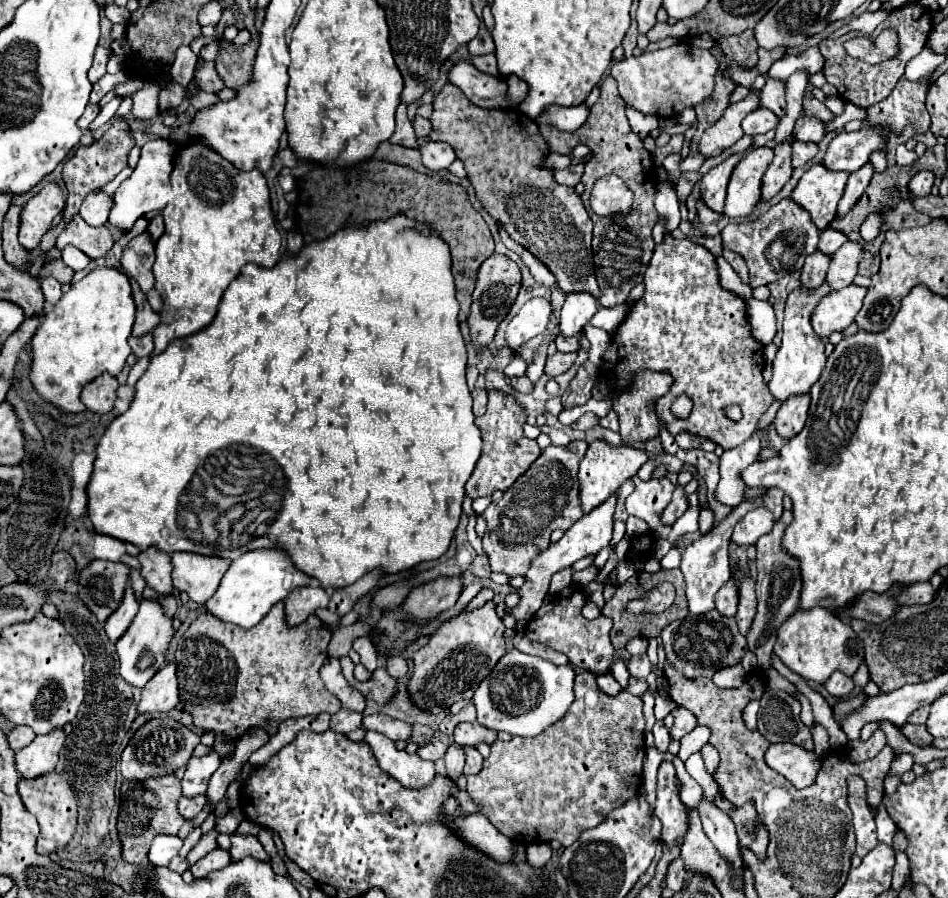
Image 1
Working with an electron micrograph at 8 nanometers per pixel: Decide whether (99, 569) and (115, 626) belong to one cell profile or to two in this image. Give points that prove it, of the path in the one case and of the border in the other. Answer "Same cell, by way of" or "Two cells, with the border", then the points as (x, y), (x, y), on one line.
Two cells, with the border (103, 623), (105, 623), (105, 621), (120, 607), (125, 591), (127, 590), (127, 587), (129, 587)

